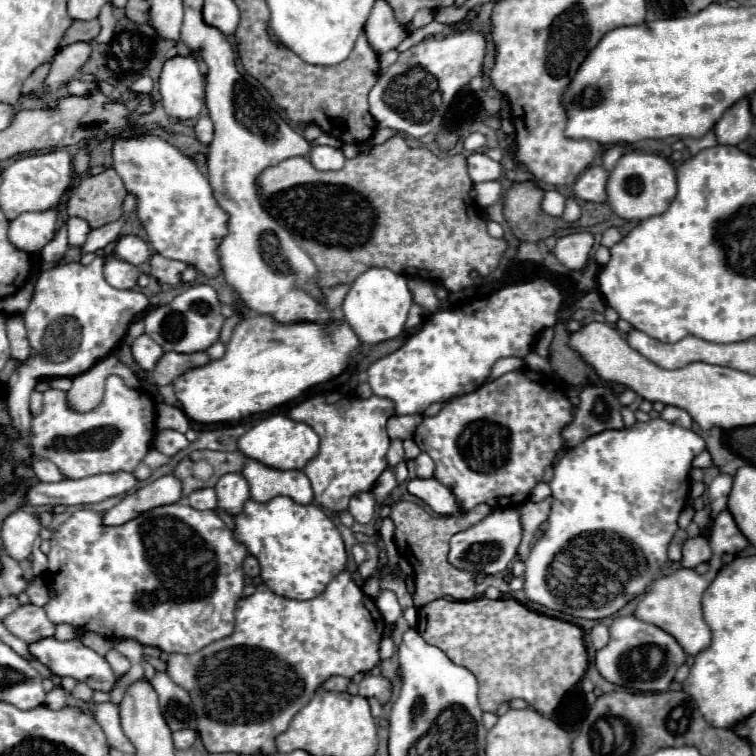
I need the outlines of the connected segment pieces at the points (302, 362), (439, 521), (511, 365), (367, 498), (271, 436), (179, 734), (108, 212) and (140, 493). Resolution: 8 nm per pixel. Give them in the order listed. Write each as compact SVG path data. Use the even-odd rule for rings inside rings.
M248 315L236 325L226 345L226 355L180 375L174 381L174 393L186 417L194 423L212 425L242 421L252 413L292 401L312 385L340 375L356 345L358 337L346 323L276 325L272 317Z
M398 501L392 505L390 519L394 521L394 543L398 547L398 553L402 555L402 547L408 547L410 565L414 569L414 607L422 607L428 601L434 601L436 597L452 597L458 601L468 601L474 597L474 573L466 569L458 569L450 565L448 551L450 551L450 537L470 529L478 521L482 521L492 507L478 505L472 509L472 513L458 513L454 517L432 517L426 513L420 505L410 501Z
M506 357L506 359L500 359L500 361L494 365L494 369L492 369L492 375L490 375L490 379L488 379L488 381L496 379L496 377L500 377L500 375L508 373L508 371L522 369L522 367L526 367L526 363L524 363L520 357Z
M372 491L358 493L350 499L348 511L358 523L370 523L375 516L376 501Z
M272 415L262 419L256 427L252 427L250 431L246 431L240 439L238 439L238 449L246 455L252 457L268 467L274 469L302 469L308 461L312 461L318 455L320 449L320 439L316 437L314 429L310 425L298 423L288 419L286 415Z
M192 729L174 731L172 733L172 739L174 739L174 747L176 749L188 749L188 747L192 747L192 743L196 739L196 731L192 731Z
M104 169L98 175L84 177L72 199L68 201L68 215L86 219L92 229L114 223L122 217L122 203L126 187L116 169Z
M166 475L126 495L116 507L112 507L102 515L102 523L106 527L118 527L136 519L144 511L178 503L180 497L182 497L180 481L174 475Z

